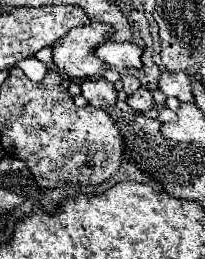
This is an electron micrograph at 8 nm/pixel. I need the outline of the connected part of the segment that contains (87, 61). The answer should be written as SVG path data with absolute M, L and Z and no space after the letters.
M90 22L72 28L52 46L52 56L58 72L66 74L70 80L98 74L104 62L100 62L94 52L100 44L108 42L110 36L112 28L102 22Z

